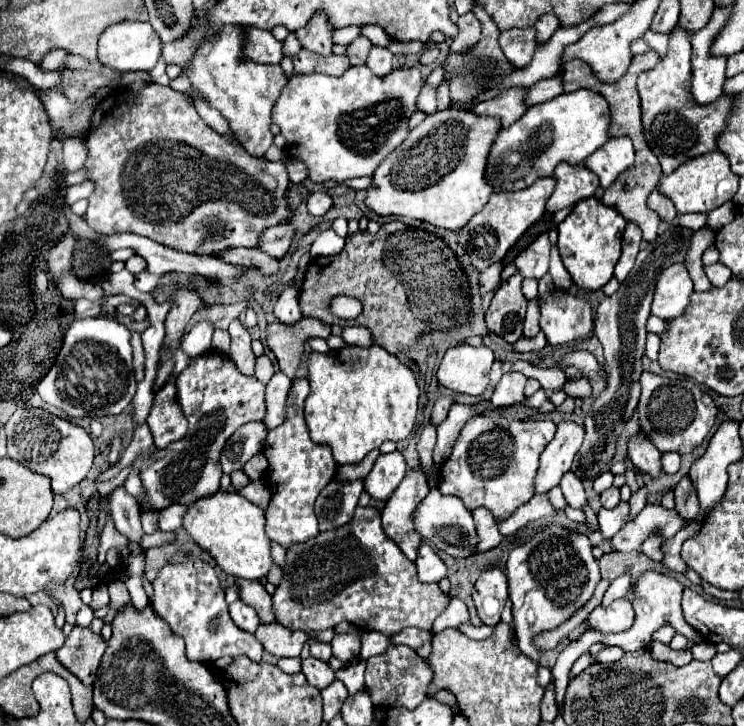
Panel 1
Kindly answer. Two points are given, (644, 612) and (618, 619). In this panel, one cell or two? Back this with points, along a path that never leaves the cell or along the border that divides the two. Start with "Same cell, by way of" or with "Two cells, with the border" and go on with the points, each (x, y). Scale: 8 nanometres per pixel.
Two cells, with the border (584, 629), (587, 631), (603, 632), (603, 634), (621, 633), (625, 630), (628, 630), (633, 625), (635, 619), (635, 611), (629, 597)

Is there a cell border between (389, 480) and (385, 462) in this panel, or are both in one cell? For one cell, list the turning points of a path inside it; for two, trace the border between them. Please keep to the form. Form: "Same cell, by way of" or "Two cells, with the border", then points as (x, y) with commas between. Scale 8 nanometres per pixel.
Same cell, by way of (387, 471)

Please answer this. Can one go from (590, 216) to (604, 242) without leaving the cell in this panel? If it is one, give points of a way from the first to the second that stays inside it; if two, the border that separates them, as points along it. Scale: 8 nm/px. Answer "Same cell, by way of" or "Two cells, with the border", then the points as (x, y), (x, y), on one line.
Same cell, by way of (597, 232)

